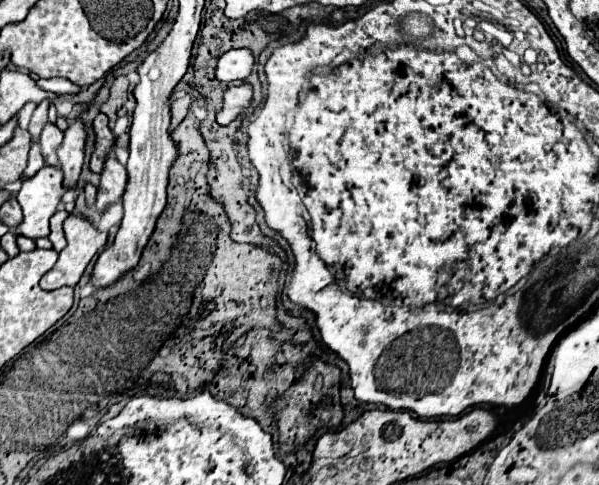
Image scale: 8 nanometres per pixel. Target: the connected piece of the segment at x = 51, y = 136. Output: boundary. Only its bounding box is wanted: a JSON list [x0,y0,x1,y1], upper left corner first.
[41,122,63,166]

